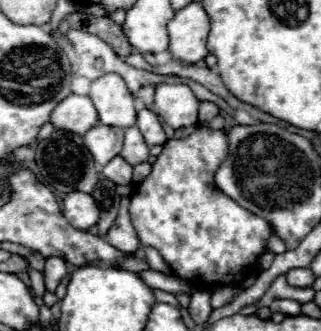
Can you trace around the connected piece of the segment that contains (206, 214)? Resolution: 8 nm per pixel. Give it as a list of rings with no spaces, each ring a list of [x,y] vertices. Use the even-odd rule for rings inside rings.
[[[198,127],[186,139],[166,141],[164,151],[152,165],[152,173],[138,185],[130,203],[132,225],[142,245],[156,247],[164,257],[164,261],[180,279],[188,277],[188,281],[192,283],[198,283],[200,279],[204,281],[200,283],[204,287],[230,285],[238,279],[244,279],[242,275],[256,263],[258,255],[266,249],[268,235],[272,233],[270,225],[264,219],[236,205],[236,201],[226,197],[222,191],[210,187],[210,183],[214,183],[214,171],[218,169],[218,165],[224,161],[226,155],[228,155],[228,139],[224,131],[210,131]]]

